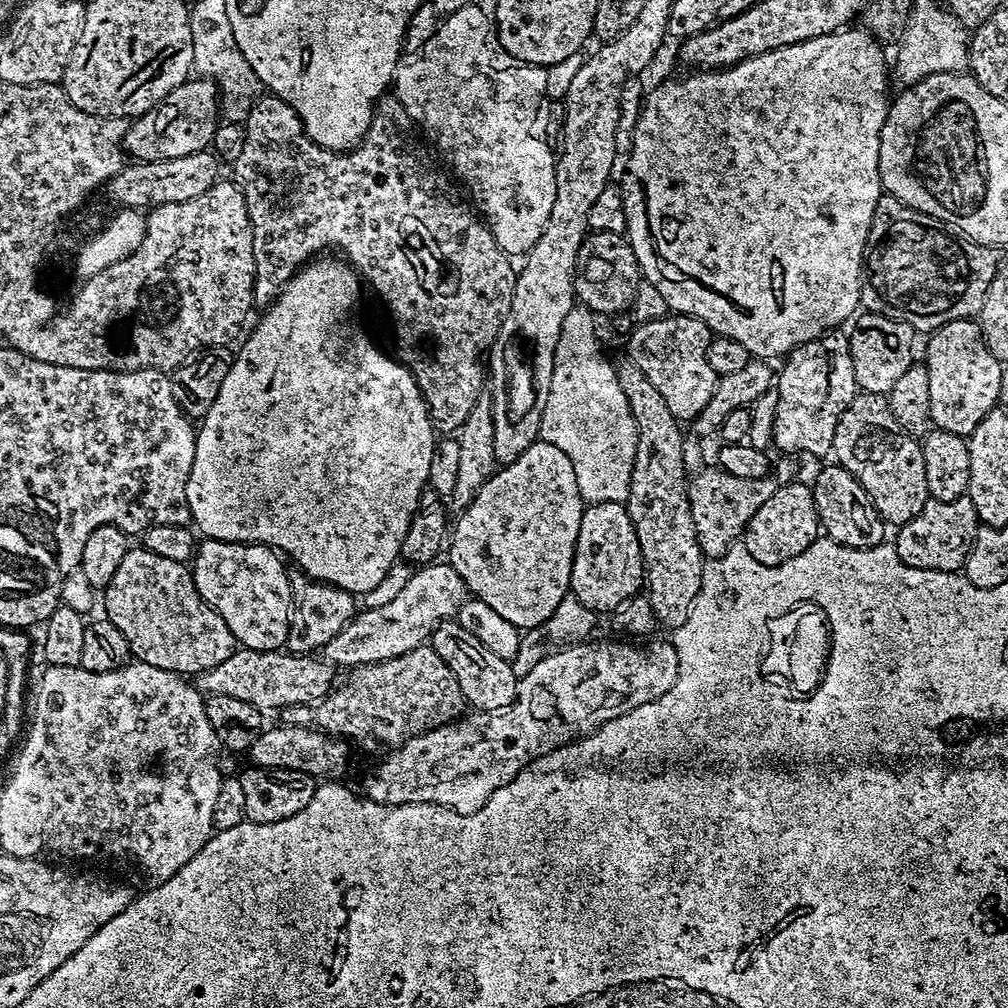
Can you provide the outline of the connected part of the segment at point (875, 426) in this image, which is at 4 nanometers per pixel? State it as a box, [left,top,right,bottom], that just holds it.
[831,391,930,526]

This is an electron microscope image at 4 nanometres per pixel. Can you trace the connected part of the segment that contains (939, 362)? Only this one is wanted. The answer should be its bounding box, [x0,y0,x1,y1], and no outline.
[926,318,1005,438]

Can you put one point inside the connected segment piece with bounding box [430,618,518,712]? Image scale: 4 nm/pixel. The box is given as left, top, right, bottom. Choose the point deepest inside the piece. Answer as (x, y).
(488, 683)

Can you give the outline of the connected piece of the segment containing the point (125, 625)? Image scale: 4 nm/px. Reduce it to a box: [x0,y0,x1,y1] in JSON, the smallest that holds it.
[102,546,238,678]

